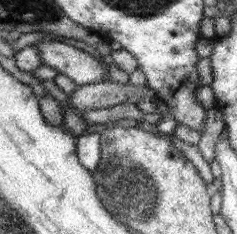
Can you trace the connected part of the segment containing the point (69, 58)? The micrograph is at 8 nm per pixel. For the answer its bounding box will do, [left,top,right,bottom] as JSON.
[34,40,108,86]

